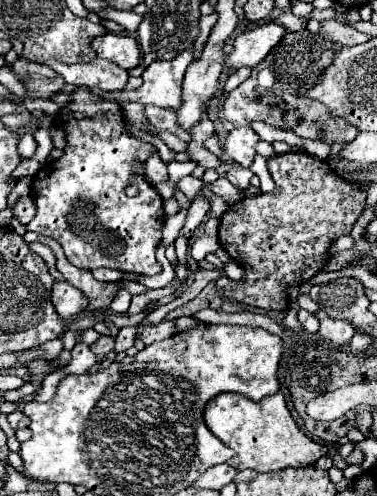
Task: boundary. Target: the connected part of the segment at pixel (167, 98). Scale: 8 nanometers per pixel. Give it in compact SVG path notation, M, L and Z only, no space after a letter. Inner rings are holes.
M185 48L173 60L153 60L145 72L141 74L143 84L137 90L117 90L105 92L101 98L107 102L115 102L125 108L129 102L153 104L153 106L169 106L177 110L181 102L181 82L185 68L193 60L193 48Z

